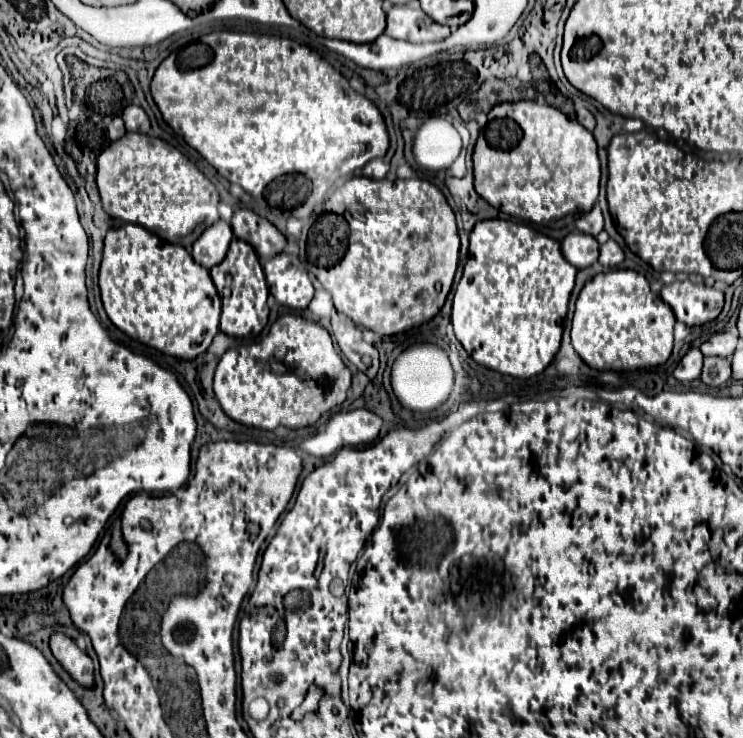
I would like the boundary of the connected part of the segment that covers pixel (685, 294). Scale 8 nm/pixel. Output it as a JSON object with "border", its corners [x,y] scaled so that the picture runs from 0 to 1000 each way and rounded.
{"border":[[[907,381],[904,386],[894,386],[888,402],[904,416],[910,432],[926,443],[961,435],[974,413],[972,394],[931,381]]]}

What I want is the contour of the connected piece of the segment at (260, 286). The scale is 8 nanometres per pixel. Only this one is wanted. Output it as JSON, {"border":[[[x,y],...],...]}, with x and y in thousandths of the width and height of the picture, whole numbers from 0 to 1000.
{"border":[[[315,324],[310,329],[310,340],[304,351],[283,364],[293,400],[299,405],[299,430],[296,446],[310,457],[347,457],[350,449],[361,438],[361,383],[355,378],[353,362],[347,356],[347,346],[331,327]]]}

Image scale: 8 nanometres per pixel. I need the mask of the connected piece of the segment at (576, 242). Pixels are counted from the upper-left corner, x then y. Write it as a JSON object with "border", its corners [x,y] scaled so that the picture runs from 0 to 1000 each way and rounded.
{"border":[[[770,313],[756,327],[756,343],[764,351],[764,356],[773,359],[775,364],[794,362],[805,351],[805,337],[808,337],[805,327],[781,313]]]}

